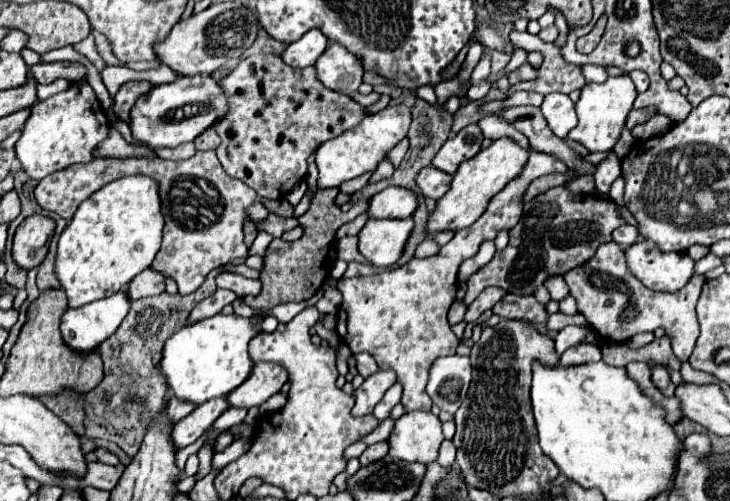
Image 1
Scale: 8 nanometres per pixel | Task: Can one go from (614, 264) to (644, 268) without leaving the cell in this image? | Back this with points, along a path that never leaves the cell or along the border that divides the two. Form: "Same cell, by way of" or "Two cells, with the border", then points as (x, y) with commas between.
Two cells, with the border (624, 250), (629, 271), (632, 271), (632, 274), (650, 290), (665, 293), (679, 292), (694, 275)

